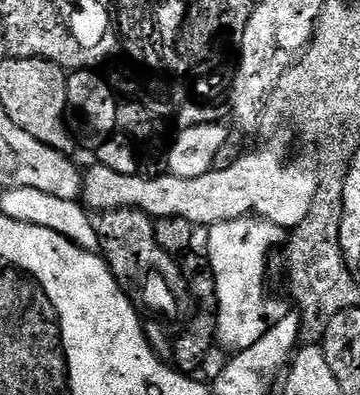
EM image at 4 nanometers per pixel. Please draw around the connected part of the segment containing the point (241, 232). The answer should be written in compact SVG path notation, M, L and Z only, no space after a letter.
M251 216L211 226L206 234L205 253L209 262L217 268L219 279L224 280L224 297L220 306L230 313L230 334L240 342L241 349L248 349L287 313L285 309L278 310L276 303L266 302L268 254L272 246L279 247L285 243L285 229L263 218Z

